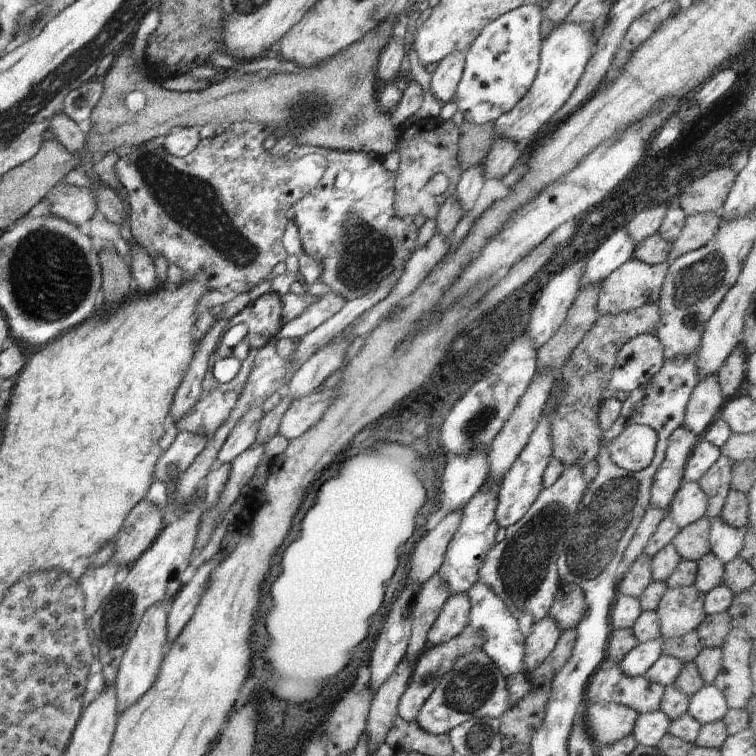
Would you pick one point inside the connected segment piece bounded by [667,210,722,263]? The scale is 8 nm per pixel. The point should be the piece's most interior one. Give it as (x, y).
(698, 229)

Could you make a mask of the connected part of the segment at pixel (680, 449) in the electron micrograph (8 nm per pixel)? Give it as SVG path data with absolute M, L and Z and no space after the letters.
M680 426L674 430L672 436L669 436L664 460L655 472L650 489L652 506L660 510L669 508L684 479L686 461L698 441L697 438L696 434L686 426Z

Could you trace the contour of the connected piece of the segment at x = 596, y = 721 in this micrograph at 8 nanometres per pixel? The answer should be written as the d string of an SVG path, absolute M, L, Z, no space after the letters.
M588 703L584 713L584 724L594 745L611 744L632 735L638 713L618 703Z

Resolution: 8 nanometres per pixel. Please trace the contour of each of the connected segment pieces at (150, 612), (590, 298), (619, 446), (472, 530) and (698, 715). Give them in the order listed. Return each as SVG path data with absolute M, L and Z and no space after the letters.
M158 602L154 606L150 606L142 617L140 626L136 629L136 634L132 637L130 644L126 647L122 660L120 661L118 672L113 682L116 688L116 698L118 700L118 715L120 716L124 710L130 708L134 702L146 694L153 685L154 680L158 676L160 664L163 658L162 648L167 643L167 613L165 611L165 602Z
M603 282L584 286L578 291L566 320L556 334L536 351L537 370L548 370L557 376L570 354L598 320L598 292Z
M631 423L622 434L606 442L610 460L628 472L638 472L650 466L656 445L654 429L641 423Z
M486 480L482 488L466 503L462 509L462 520L460 526L450 540L448 550L444 555L444 562L439 568L442 580L448 584L451 594L465 594L465 592L479 580L478 571L486 558L486 554L493 547L492 540L499 529L496 522L495 510L498 506L499 484Z
M714 685L702 687L688 702L687 713L703 725L722 720L728 712L724 695Z

